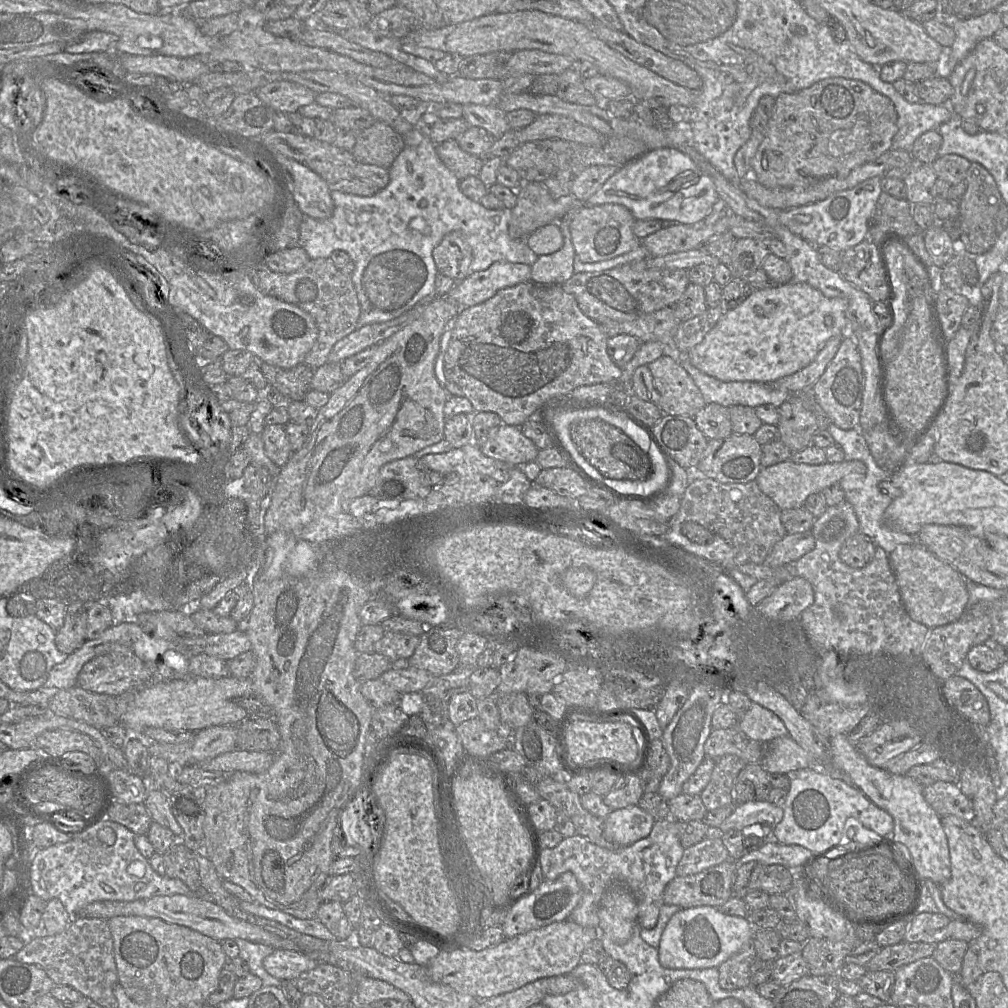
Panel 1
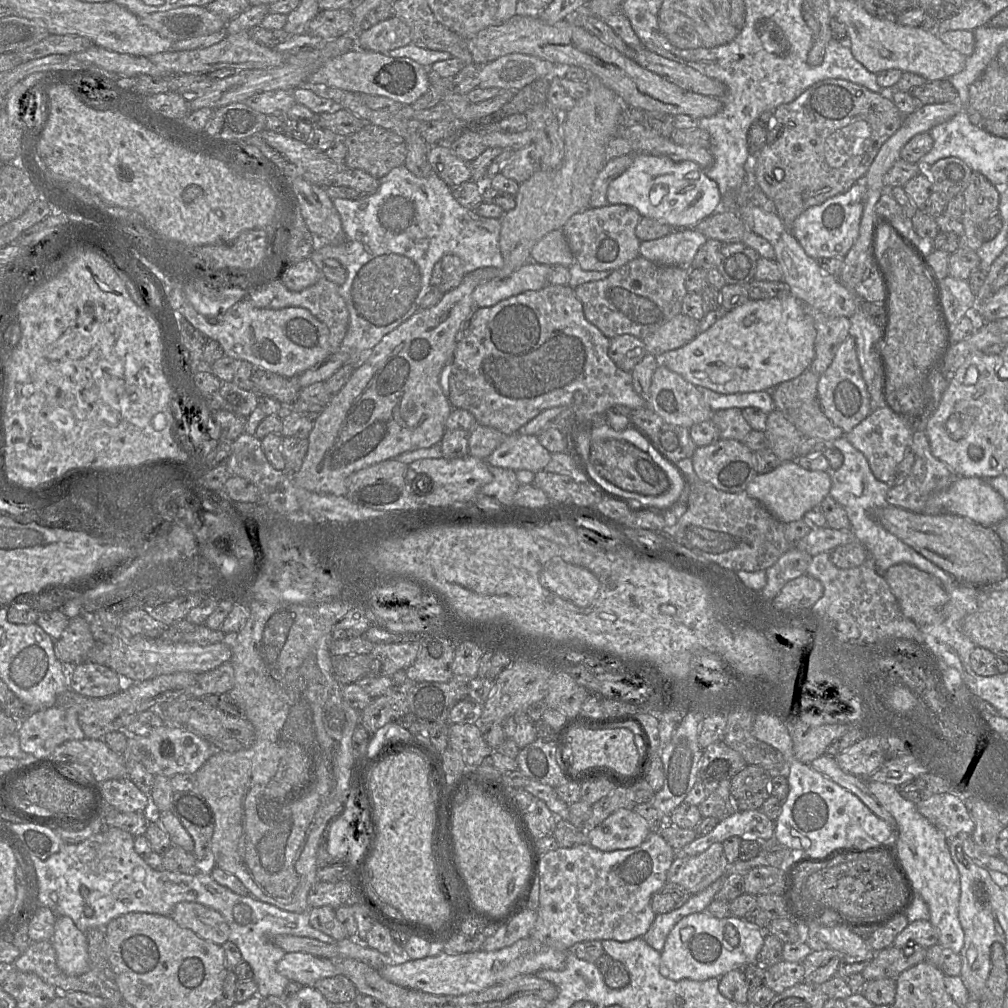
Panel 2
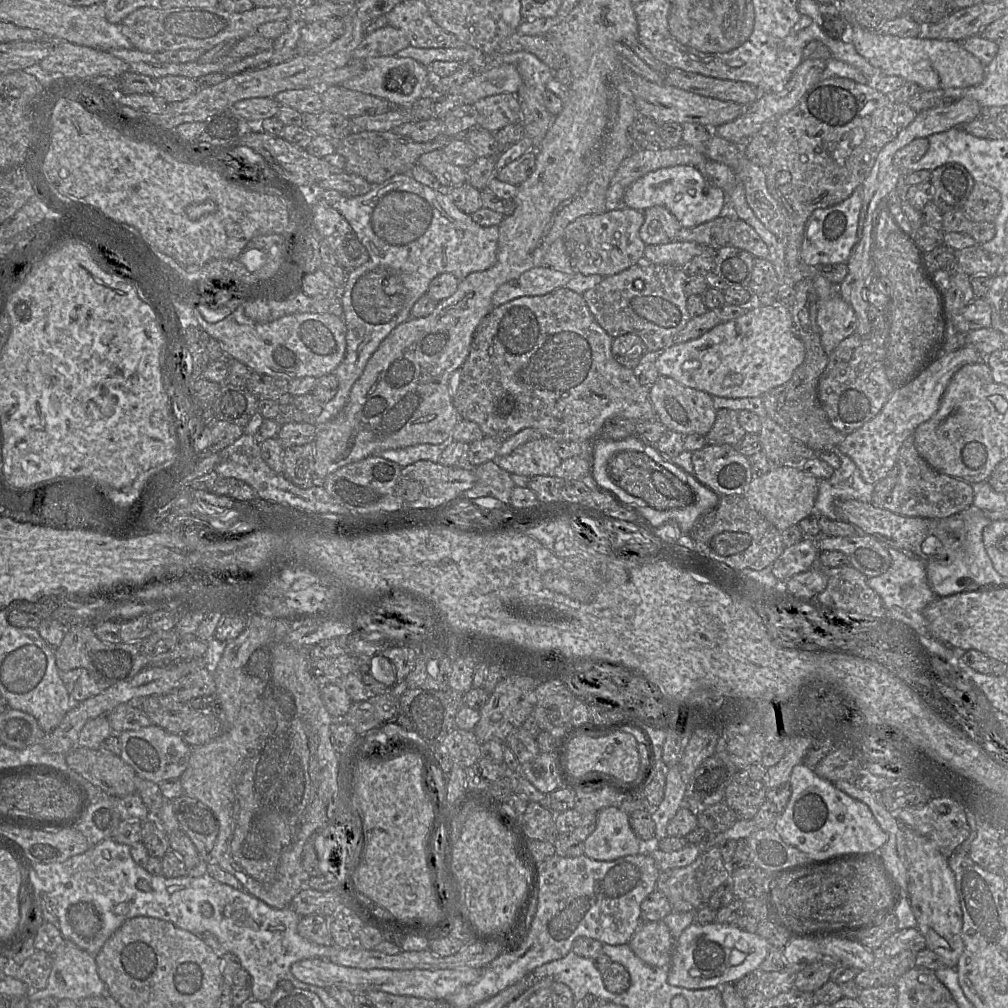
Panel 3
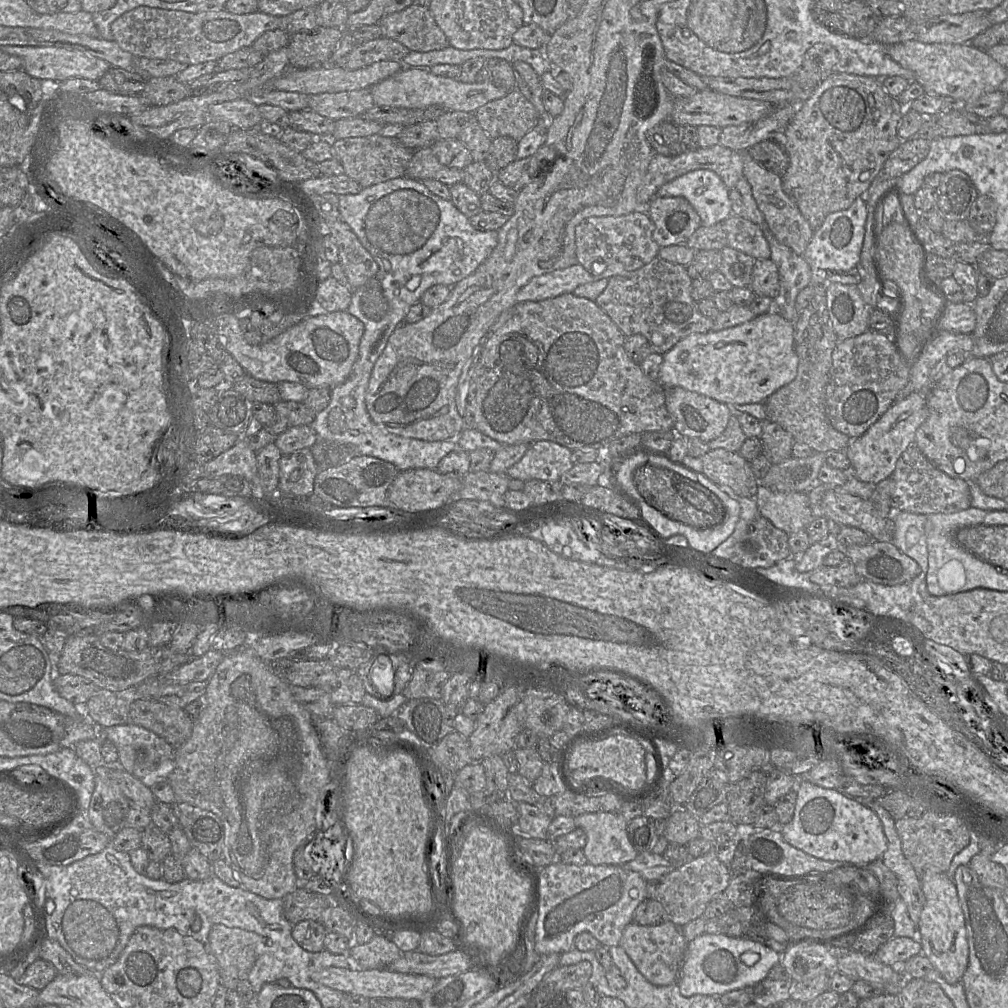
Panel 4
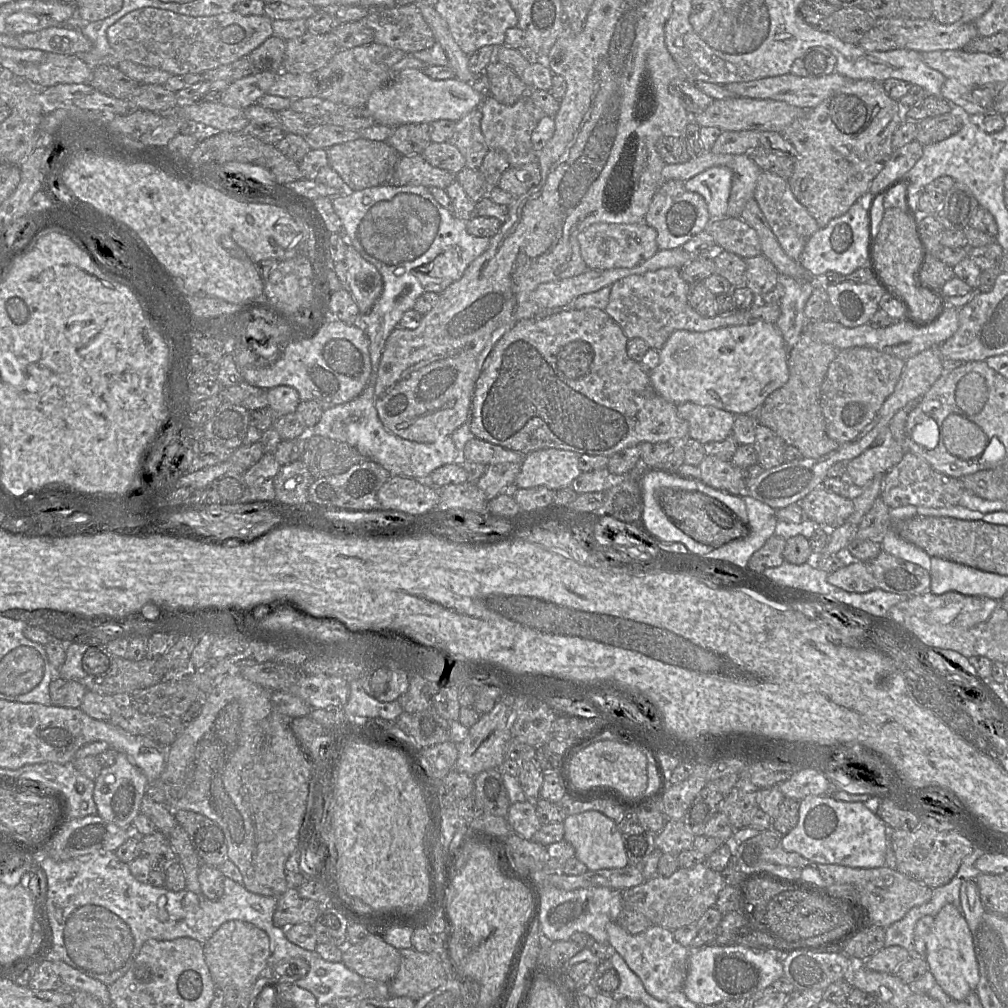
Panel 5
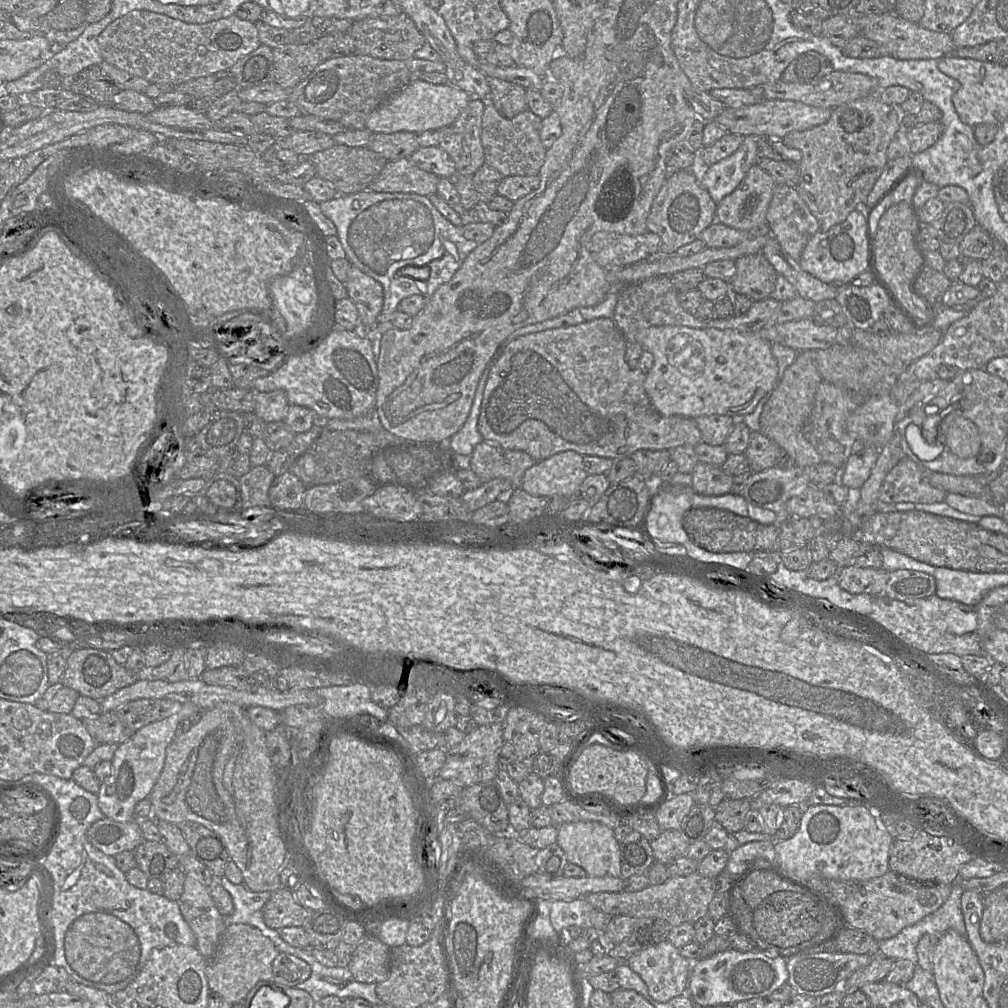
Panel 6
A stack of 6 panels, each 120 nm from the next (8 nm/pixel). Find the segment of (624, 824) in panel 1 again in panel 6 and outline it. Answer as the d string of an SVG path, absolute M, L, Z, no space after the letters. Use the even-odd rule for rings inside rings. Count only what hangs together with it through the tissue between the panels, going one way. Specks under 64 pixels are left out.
M577 821L563 823L558 826L556 844L565 852L569 863L580 866L591 877L613 876L620 877L620 842L614 835L614 829L596 821Z

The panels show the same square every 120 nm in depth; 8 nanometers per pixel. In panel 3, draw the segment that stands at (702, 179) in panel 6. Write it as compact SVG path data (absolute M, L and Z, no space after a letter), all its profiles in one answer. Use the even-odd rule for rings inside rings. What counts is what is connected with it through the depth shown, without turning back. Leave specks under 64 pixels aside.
M677 165L647 173L626 189L623 201L625 207L639 211L653 206L663 206L685 228L711 221L727 210L727 194L714 186L701 170L690 165Z

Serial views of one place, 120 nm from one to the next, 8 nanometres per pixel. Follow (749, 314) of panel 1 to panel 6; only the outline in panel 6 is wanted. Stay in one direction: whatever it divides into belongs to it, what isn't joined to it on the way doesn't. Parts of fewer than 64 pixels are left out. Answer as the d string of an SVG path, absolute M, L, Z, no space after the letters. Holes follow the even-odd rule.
M651 326L638 330L629 343L638 343L653 354L654 364L646 373L644 388L653 406L665 416L681 415L695 419L699 416L727 415L740 419L751 414L759 401L779 383L778 364L772 354L772 344L758 333L687 326Z

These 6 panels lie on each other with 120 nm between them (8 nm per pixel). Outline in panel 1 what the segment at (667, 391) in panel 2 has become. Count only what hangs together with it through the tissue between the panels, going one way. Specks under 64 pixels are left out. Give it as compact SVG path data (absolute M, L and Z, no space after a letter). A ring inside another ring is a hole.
M662 355L647 366L660 395L659 408L663 414L694 418L706 405L692 377L670 356Z

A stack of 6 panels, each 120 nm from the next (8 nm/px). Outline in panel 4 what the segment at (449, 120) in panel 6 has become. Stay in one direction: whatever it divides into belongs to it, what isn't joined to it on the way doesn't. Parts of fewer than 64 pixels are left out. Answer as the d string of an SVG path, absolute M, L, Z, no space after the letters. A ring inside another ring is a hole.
M404 67L401 71L371 87L370 92L375 106L389 106L408 109L438 107L445 111L464 111L475 113L486 103L502 98L509 93L504 88L497 87L493 82L463 83L457 79L435 75L430 71L430 69L430 67Z

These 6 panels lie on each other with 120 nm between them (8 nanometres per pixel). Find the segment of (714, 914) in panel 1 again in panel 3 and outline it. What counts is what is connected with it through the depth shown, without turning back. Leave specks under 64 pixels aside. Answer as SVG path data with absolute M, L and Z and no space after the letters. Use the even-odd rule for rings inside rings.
M717 922L700 925L692 923L675 940L672 960L668 972L668 983L672 986L686 989L705 989L718 987L721 990L725 984L735 983L747 974L758 972L761 963L768 955L771 945L756 933L746 932L734 924Z

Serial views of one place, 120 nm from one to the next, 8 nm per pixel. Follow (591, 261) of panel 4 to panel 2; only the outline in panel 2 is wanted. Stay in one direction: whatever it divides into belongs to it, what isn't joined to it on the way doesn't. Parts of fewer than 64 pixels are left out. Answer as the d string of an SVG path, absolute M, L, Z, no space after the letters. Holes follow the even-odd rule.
M609 204L587 208L573 215L561 228L575 263L585 271L614 271L639 255L640 240L635 229L642 216L626 205Z

